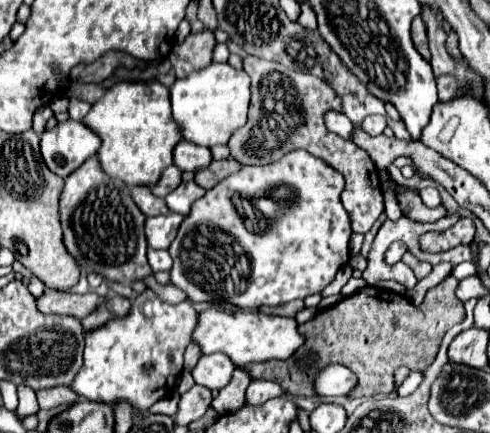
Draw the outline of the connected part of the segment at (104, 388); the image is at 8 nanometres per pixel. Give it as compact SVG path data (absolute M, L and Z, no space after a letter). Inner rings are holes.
M146 289L142 295L138 295L132 301L132 307L126 317L116 317L94 331L84 331L84 339L86 339L84 365L78 371L72 383L72 389L80 397L86 397L90 401L114 403L118 399L126 399L140 413L146 413L150 405L164 399L170 393L170 389L176 385L176 377L182 371L182 355L190 343L190 333L196 325L196 319L198 319L198 313L194 311L188 299L184 299L182 303L170 305L170 303L164 303L160 297L156 297L152 289Z

